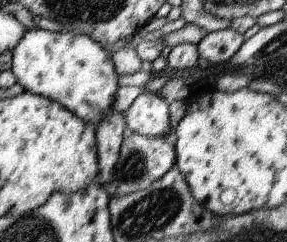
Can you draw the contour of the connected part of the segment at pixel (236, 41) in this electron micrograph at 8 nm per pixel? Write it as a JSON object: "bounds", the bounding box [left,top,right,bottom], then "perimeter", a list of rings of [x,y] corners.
{"bounds":[198,27,244,63],"perimeter":[[[231,27],[208,33],[199,45],[198,54],[202,62],[225,63],[244,44],[243,35]]]}

